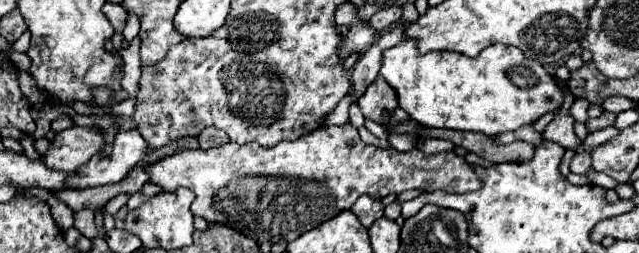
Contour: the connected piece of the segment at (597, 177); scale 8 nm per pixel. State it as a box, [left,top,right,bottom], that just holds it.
[587,169,615,189]

